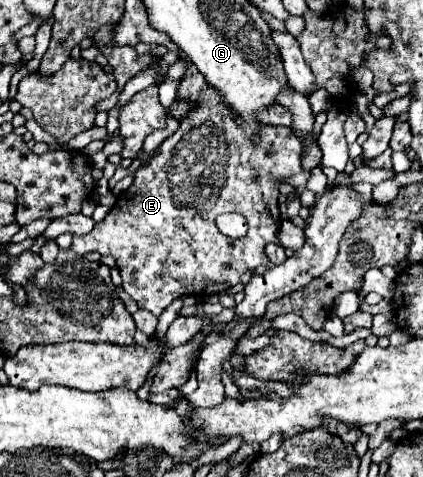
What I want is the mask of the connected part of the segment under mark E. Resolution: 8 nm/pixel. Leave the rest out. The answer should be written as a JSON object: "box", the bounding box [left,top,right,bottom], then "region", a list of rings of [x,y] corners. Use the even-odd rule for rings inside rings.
{"box":[71,65,303,315],"region":[[[195,65],[185,71],[185,79],[179,85],[179,93],[193,99],[197,107],[191,109],[191,113],[181,121],[179,129],[161,143],[159,153],[151,155],[149,165],[135,171],[131,187],[123,193],[123,199],[117,199],[109,215],[97,223],[91,233],[81,237],[75,235],[71,245],[77,255],[97,251],[101,255],[115,257],[125,293],[129,293],[141,309],[147,309],[153,315],[161,315],[173,299],[183,295],[221,295],[239,285],[241,275],[247,269],[267,265],[269,259],[265,255],[265,245],[281,245],[277,239],[281,223],[277,205],[279,185],[285,177],[303,171],[301,143],[287,127],[265,125],[265,129],[261,129],[261,141],[249,141],[249,137],[245,137],[245,129],[237,125],[237,113],[233,113],[221,101],[221,93],[217,93],[217,89],[213,89],[205,77],[201,77]],[[227,211],[241,213],[247,219],[249,231],[245,237],[231,239],[217,229],[217,215]]]}

